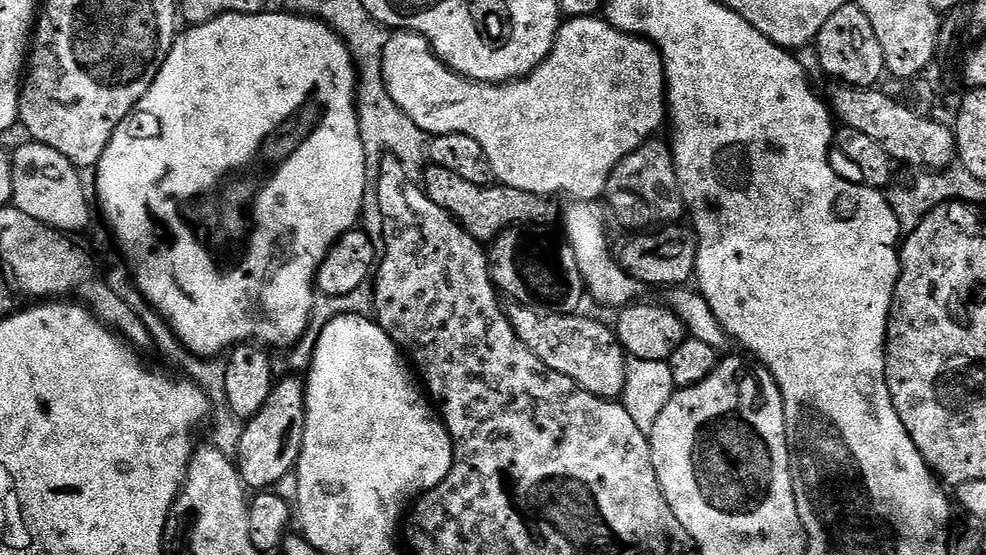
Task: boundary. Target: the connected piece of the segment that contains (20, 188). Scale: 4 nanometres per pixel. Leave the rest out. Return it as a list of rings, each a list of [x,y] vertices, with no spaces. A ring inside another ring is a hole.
[[[27,142],[20,149],[15,149],[12,157],[14,166],[14,194],[12,204],[22,214],[30,214],[30,218],[38,218],[46,226],[56,228],[65,234],[76,234],[79,228],[84,228],[88,224],[88,200],[84,197],[84,184],[80,181],[81,173],[58,150],[50,150],[50,146]]]

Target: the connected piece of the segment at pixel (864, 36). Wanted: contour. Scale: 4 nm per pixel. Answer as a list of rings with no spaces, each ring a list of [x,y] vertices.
[[[849,2],[846,6],[842,6],[842,10],[830,14],[826,26],[822,26],[822,30],[816,36],[814,41],[815,48],[816,60],[820,63],[821,70],[826,75],[840,80],[836,82],[841,85],[850,88],[874,88],[881,83],[880,79],[885,79],[886,69],[884,67],[882,45],[878,43],[878,34],[874,34],[874,26],[870,26],[870,18],[866,18],[866,14],[862,14],[859,3]]]

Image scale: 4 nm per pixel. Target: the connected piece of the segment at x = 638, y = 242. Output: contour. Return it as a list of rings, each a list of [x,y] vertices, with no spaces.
[[[676,222],[671,226],[649,231],[647,234],[633,235],[636,237],[626,241],[621,252],[619,249],[620,267],[628,275],[633,276],[636,283],[641,286],[661,284],[664,290],[671,290],[677,286],[687,285],[696,274],[700,238],[696,234],[695,227],[685,224],[684,222]]]

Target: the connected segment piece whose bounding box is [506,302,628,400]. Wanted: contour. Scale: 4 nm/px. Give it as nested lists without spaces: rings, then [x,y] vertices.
[[[515,302],[509,303],[506,311],[510,326],[514,326],[514,334],[518,334],[518,338],[522,338],[522,342],[526,342],[546,366],[558,370],[558,374],[566,374],[566,378],[604,400],[623,397],[628,360],[620,339],[609,325],[607,328],[602,321],[591,320],[585,314],[542,314],[539,308]]]

